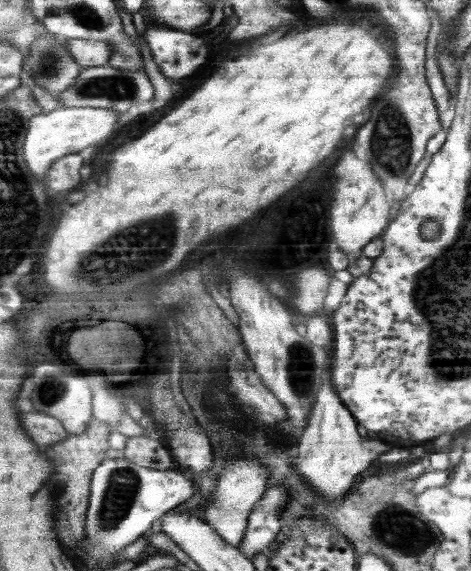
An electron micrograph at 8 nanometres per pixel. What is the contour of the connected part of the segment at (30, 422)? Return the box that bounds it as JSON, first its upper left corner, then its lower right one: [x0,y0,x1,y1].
[22,411,68,450]

